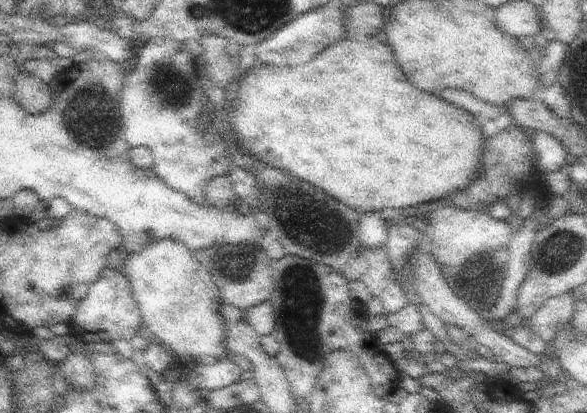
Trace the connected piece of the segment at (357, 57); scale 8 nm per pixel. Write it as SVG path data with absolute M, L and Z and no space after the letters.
M360 37L360 39L340 39L332 45L328 45L322 53L314 55L314 59L306 61L304 65L282 65L282 63L262 63L262 65L254 65L252 69L248 69L242 77L236 79L238 89L236 89L236 97L232 99L232 105L226 105L226 117L228 123L234 131L234 137L238 141L238 147L234 147L234 155L236 157L256 157L262 163L270 165L270 167L278 167L278 169L286 169L292 175L312 183L314 187L322 189L326 195L330 195L336 201L342 201L344 205L348 205L350 209L358 209L362 213L390 213L394 209L386 209L386 207L398 207L398 209L406 209L406 207L416 207L420 203L428 203L428 201L440 201L440 199L448 199L448 191L456 191L456 189L466 189L470 183L478 181L480 173L482 173L482 153L484 153L484 141L486 137L482 135L482 129L478 127L478 119L474 119L468 111L454 107L442 99L438 99L432 93L424 93L420 89L416 89L406 75L400 71L400 67L394 61L394 55L390 51L390 47L382 41L382 37Z

